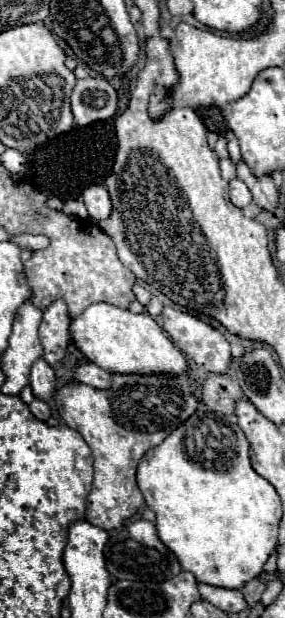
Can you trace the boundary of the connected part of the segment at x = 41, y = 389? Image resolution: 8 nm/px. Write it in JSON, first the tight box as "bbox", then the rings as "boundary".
{"bbox":[31,358,55,400],"boundary":[[[39,358],[31,368],[31,388],[33,388],[33,394],[41,400],[49,400],[53,396],[55,372],[43,358]]]}

